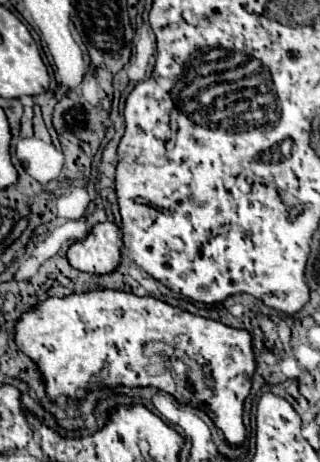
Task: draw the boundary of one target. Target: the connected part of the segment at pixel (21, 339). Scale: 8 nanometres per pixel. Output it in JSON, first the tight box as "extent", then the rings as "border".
{"extent":[16,290,256,444],"border":[[[102,290],[44,300],[18,322],[16,344],[38,364],[50,398],[76,398],[76,390],[94,388],[94,380],[100,386],[154,386],[172,394],[178,402],[206,410],[230,444],[244,440],[242,402],[250,392],[250,378],[256,368],[250,334],[246,330],[234,330],[222,322],[194,316],[152,296],[140,298],[118,290]]]}

